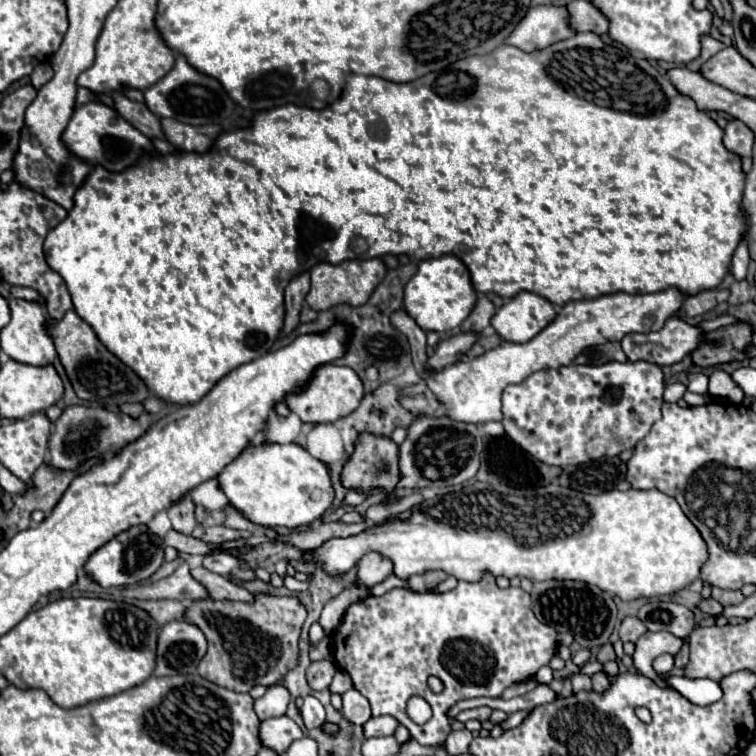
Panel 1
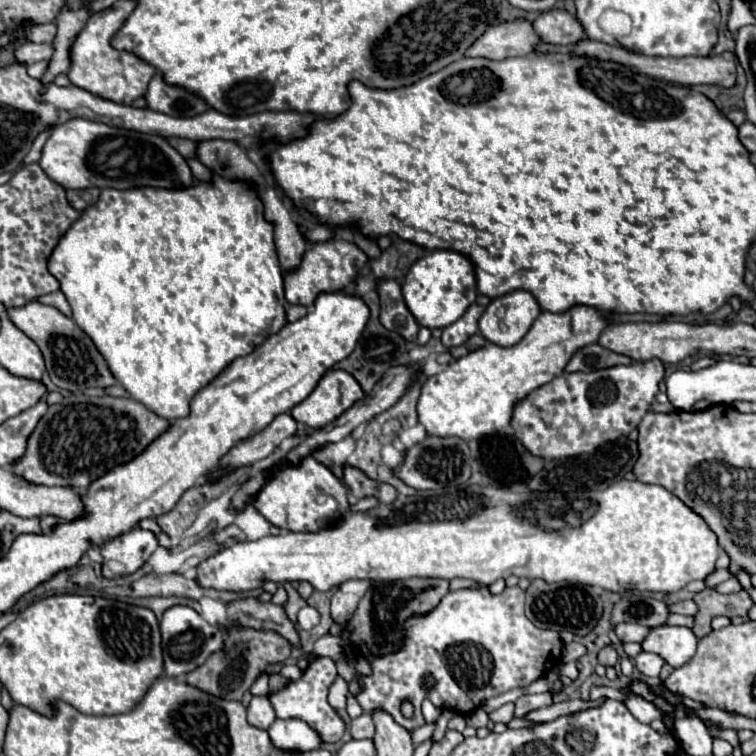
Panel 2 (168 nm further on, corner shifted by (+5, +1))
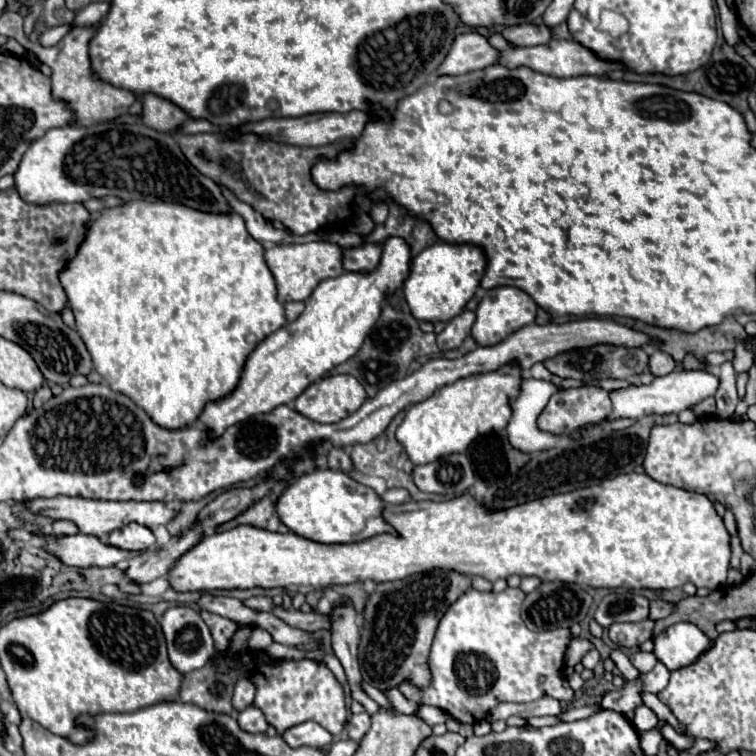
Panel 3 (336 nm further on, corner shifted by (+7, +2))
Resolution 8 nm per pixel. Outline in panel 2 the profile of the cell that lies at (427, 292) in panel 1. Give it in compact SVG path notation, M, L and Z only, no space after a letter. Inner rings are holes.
M434 250L412 264L404 278L402 294L408 310L420 326L446 328L456 322L476 300L474 266L464 254L454 250Z

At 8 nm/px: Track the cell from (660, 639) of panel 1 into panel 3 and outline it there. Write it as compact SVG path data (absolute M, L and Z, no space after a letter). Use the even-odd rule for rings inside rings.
M676 623L654 639L654 655L672 671L692 665L712 645L712 639L696 625Z

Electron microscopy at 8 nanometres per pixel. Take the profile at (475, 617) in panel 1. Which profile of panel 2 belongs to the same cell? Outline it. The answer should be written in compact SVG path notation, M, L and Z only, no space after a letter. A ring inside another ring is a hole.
M478 586L478 588L464 588L464 590L448 592L434 610L430 610L426 614L408 616L404 622L402 642L394 652L374 656L372 650L364 644L360 646L360 652L372 668L370 676L358 674L360 692L356 694L356 698L362 706L362 710L368 714L372 714L376 710L384 710L408 732L414 732L416 728L426 724L424 716L422 716L422 700L426 696L432 698L432 704L438 708L454 710L458 714L468 714L468 712L476 710L478 706L482 706L482 702L486 698L500 696L518 686L528 686L534 680L538 680L542 674L546 674L550 668L554 668L562 656L562 640L560 640L558 632L540 630L526 618L524 592L518 586L506 588L502 594L496 594L496 596L488 590L488 586ZM426 672L430 672L436 678L436 688L432 690L432 694L426 694L420 686L420 678ZM402 698L410 698L412 704L416 706L414 720L402 718L402 714L400 714Z

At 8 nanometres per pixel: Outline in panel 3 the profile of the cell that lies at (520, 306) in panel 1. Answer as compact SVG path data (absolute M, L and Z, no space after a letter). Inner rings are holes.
M516 287L490 289L476 309L476 321L472 325L472 337L478 345L496 345L496 343L504 341L504 337L508 337L508 333L514 333L516 329L534 323L536 309L538 307L532 301L532 297L528 297L522 289L516 289Z

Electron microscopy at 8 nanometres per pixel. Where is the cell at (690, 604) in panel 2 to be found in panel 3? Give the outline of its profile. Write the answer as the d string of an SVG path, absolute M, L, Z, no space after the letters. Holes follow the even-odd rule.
M660 599L650 601L650 615L648 615L648 617L650 617L652 621L662 619L662 617L668 617L668 613L672 613L672 603L660 601Z

